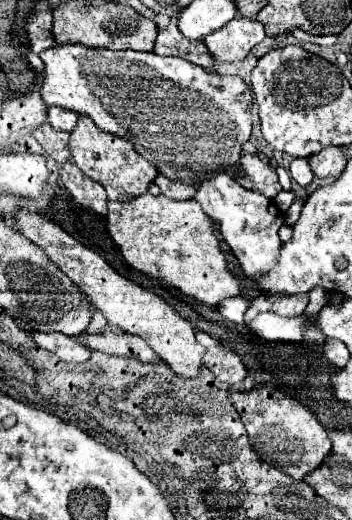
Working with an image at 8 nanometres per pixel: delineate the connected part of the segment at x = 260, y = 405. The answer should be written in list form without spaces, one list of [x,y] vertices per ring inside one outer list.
[[[262,384],[248,392],[232,392],[228,398],[246,426],[254,452],[266,462],[278,462],[280,470],[290,474],[294,480],[302,480],[304,474],[312,472],[326,458],[330,438],[324,426],[314,418],[312,412],[308,412],[308,408],[304,408],[304,404],[286,396],[282,390]]]

